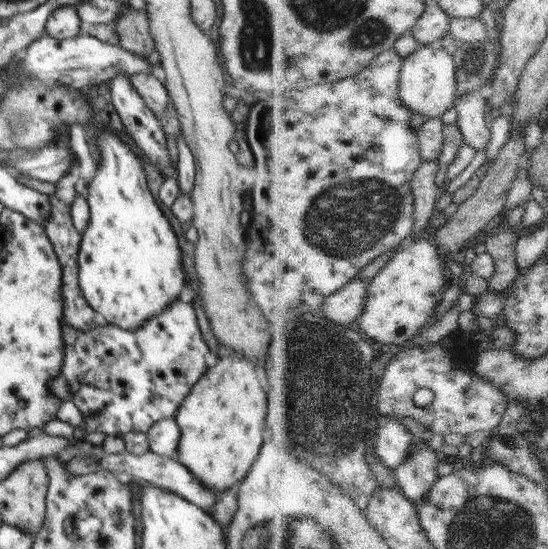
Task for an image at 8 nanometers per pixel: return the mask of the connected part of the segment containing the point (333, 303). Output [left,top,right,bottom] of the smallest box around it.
[320,279,372,325]

